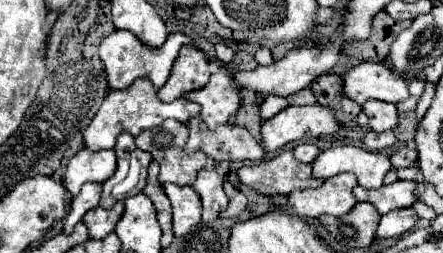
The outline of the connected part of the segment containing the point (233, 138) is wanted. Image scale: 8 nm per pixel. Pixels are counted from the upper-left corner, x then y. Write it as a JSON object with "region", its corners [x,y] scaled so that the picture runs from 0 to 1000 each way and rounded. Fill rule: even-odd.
{"region":[[[447,458],[429,466],[424,490],[442,490],[429,514],[429,561],[420,577],[424,593],[456,593],[488,640],[596,625],[596,585],[587,561],[578,561],[569,530],[546,498],[501,490],[488,498],[488,514],[470,514],[470,498]]]}

